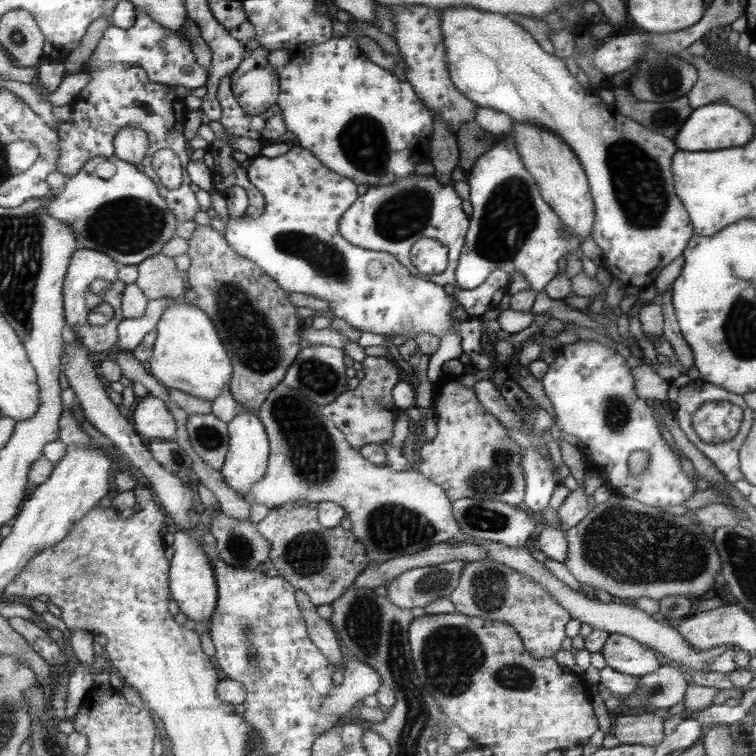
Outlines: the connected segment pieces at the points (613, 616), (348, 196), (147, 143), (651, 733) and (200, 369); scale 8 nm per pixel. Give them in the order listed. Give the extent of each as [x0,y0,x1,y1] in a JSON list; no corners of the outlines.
[[477,540,725,670],[219,144,491,372],[115,128,151,164],[613,712,665,748],[149,302,235,402]]

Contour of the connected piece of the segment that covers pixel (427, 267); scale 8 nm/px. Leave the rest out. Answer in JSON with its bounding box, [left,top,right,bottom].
[411,238,447,276]

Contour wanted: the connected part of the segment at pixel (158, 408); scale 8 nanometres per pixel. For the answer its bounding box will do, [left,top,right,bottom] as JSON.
[131,396,179,442]

